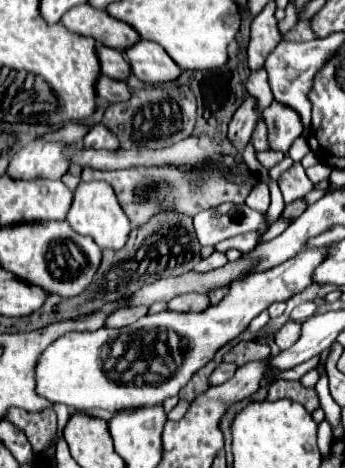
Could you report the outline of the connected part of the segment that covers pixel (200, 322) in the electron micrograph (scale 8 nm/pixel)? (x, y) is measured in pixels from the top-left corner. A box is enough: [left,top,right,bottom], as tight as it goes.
[36,248,328,412]

